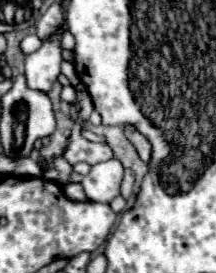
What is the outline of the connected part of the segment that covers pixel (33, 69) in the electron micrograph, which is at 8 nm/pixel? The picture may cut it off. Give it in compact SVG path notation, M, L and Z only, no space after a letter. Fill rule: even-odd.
M57 32L51 40L45 40L37 52L27 54L27 58L25 58L27 86L31 90L41 90L41 92L49 94L49 90L53 88L53 82L57 80L57 76L61 72L61 62L63 62L61 32Z

